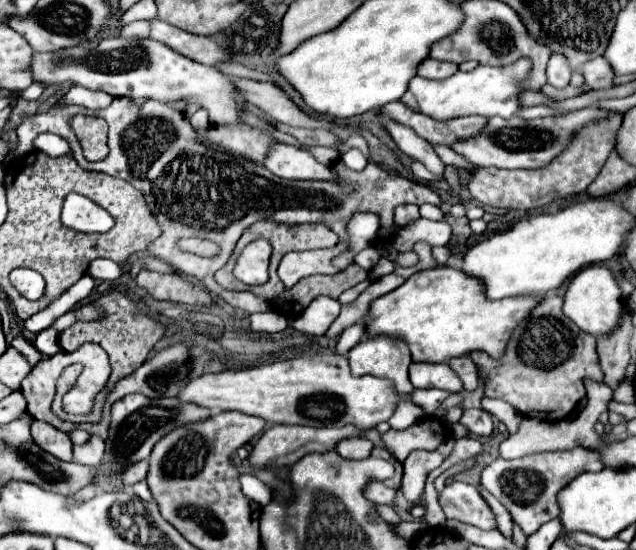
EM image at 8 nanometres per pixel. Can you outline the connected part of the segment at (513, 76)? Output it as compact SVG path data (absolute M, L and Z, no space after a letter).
M520 59L508 67L488 67L478 65L474 71L456 71L448 79L422 79L414 77L408 83L406 93L400 101L404 105L410 105L410 109L416 109L436 121L448 121L452 117L466 117L466 115L484 115L484 117L512 117L518 113L518 93L522 91L518 87L518 81L522 81L530 73L530 61Z

